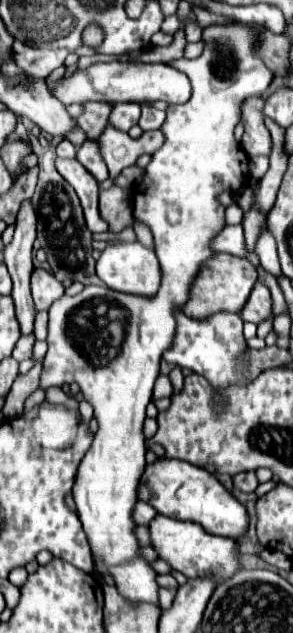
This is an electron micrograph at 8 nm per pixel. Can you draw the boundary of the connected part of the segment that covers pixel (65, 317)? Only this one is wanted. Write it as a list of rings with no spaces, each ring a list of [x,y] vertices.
[[[228,24],[228,26],[210,26],[204,30],[202,40],[206,48],[196,60],[170,60],[168,64],[184,72],[192,82],[192,98],[182,106],[170,106],[166,112],[166,122],[162,132],[166,142],[160,150],[154,152],[152,162],[146,166],[146,176],[134,194],[134,216],[140,222],[148,224],[154,234],[156,256],[162,266],[162,286],[156,296],[142,298],[122,292],[112,292],[106,286],[86,286],[84,292],[76,296],[62,296],[50,306],[48,320],[48,352],[42,360],[40,388],[48,390],[50,386],[62,388],[64,384],[78,384],[84,400],[94,408],[94,418],[98,420],[98,432],[94,434],[92,446],[84,454],[78,474],[74,480],[74,502],[78,506],[80,522],[88,536],[96,570],[100,574],[112,574],[114,584],[130,602],[148,602],[158,604],[158,584],[156,572],[152,566],[138,558],[138,542],[132,522],[132,506],[138,500],[138,482],[146,466],[146,446],[142,424],[146,418],[146,406],[152,398],[152,388],[158,378],[158,368],[162,352],[172,346],[176,334],[174,308],[182,308],[188,298],[188,286],[200,264],[212,256],[210,240],[224,228],[224,206],[218,202],[220,192],[236,192],[248,174],[248,158],[242,152],[240,144],[234,140],[234,128],[240,120],[240,106],[250,96],[260,96],[272,82],[272,72],[264,66],[260,58],[254,56],[254,46],[258,40],[260,26],[256,24]]]

